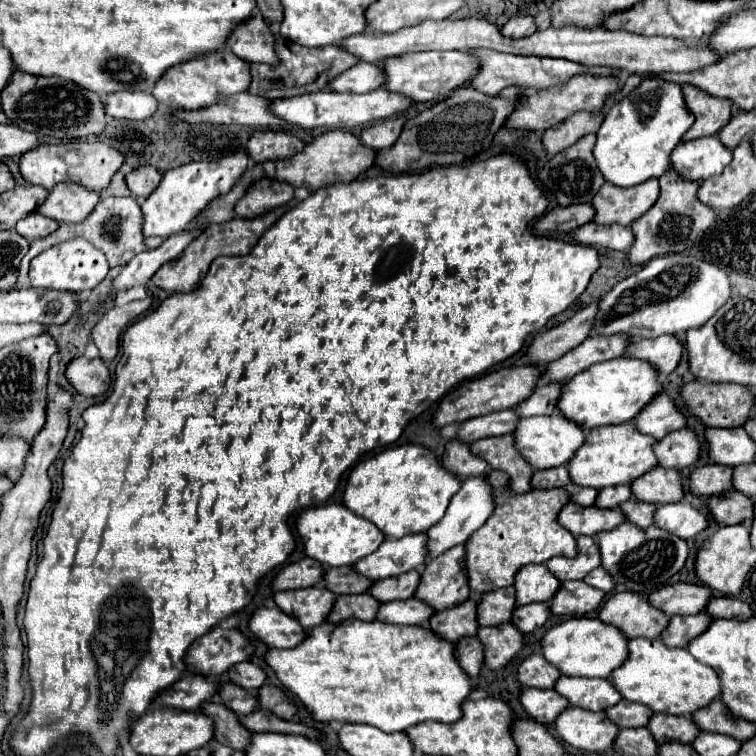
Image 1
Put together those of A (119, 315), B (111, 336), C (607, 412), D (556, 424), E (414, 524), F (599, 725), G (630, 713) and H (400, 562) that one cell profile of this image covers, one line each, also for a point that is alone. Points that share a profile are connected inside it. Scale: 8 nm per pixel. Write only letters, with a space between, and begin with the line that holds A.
A B
C
D
E
F
G
H

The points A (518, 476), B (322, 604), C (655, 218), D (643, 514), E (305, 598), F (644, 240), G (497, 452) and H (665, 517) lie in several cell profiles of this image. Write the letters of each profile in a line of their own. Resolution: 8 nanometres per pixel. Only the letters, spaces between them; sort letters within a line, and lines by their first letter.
A G
B E
C F
D
H

